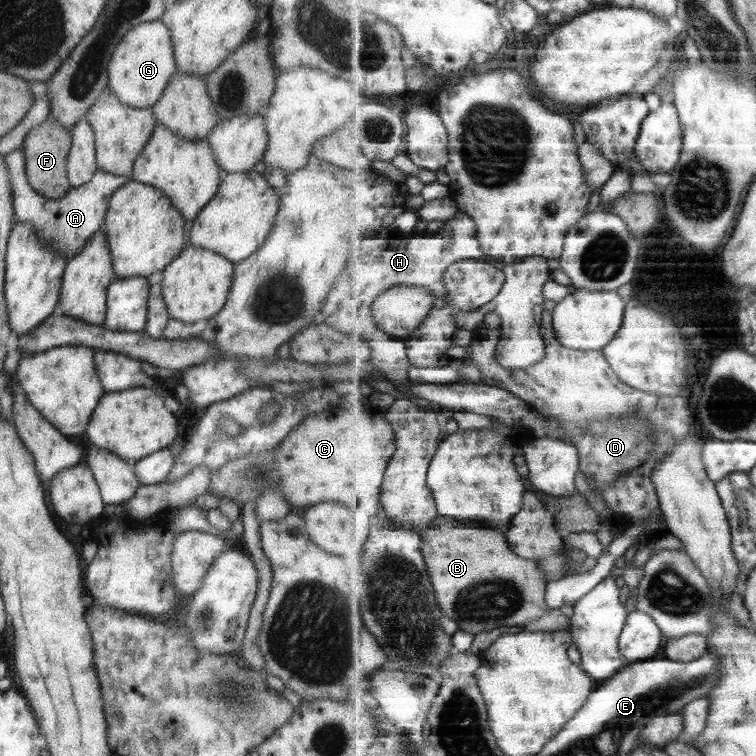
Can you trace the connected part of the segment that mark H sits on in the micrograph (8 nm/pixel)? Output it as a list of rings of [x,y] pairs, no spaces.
[[[456,211],[456,216],[446,222],[446,225],[436,233],[426,231],[414,234],[398,234],[396,236],[380,236],[364,240],[364,254],[360,258],[360,242],[354,242],[354,258],[348,258],[348,268],[344,274],[336,279],[334,288],[330,290],[328,298],[320,313],[320,320],[328,326],[343,333],[359,337],[362,335],[370,341],[373,358],[372,362],[386,372],[396,384],[411,384],[408,344],[403,339],[392,340],[392,336],[379,329],[373,315],[373,304],[376,298],[392,288],[394,284],[420,285],[432,290],[437,298],[448,302],[447,270],[453,263],[466,259],[484,260],[489,263],[501,263],[486,255],[479,239],[477,222],[467,211]]]

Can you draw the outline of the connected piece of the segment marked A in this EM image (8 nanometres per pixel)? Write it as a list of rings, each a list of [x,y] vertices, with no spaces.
[[[23,144],[10,154],[5,155],[8,165],[15,222],[32,224],[35,231],[49,242],[51,247],[65,254],[66,258],[75,255],[85,242],[104,225],[104,220],[115,190],[124,186],[132,178],[130,175],[117,175],[97,169],[92,178],[82,186],[72,187],[62,198],[51,199],[38,194],[28,182],[25,169]]]

